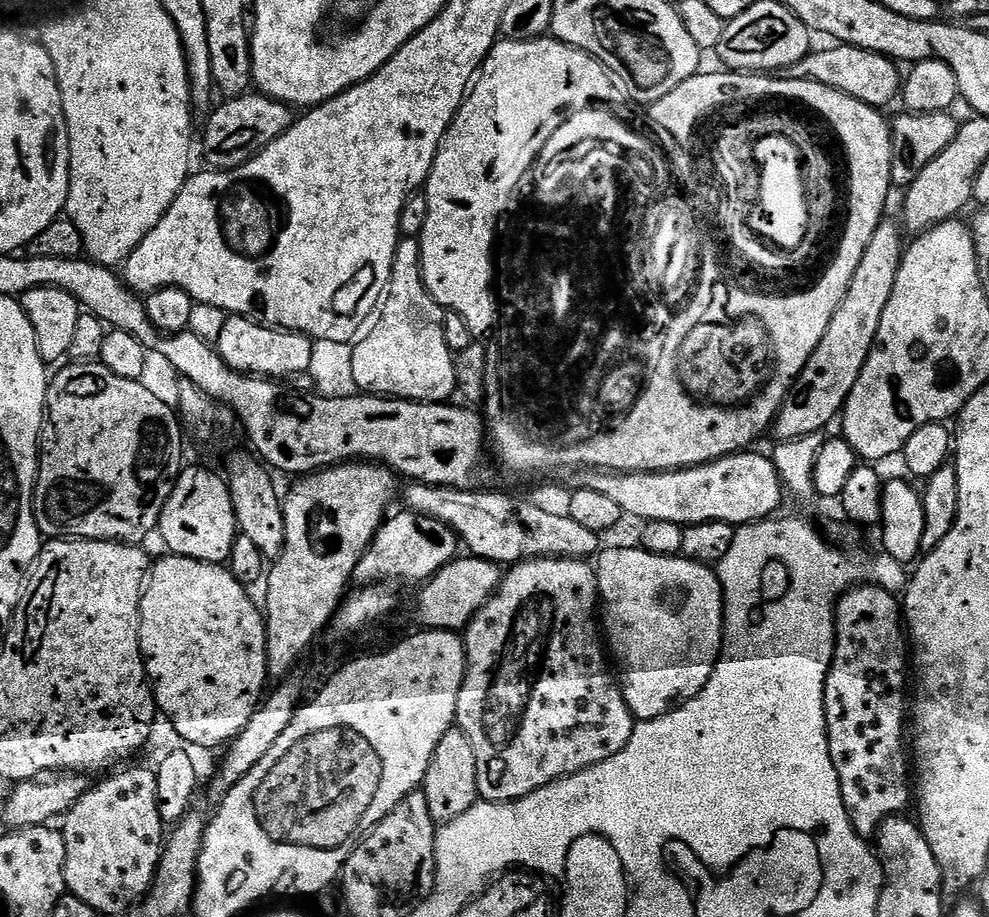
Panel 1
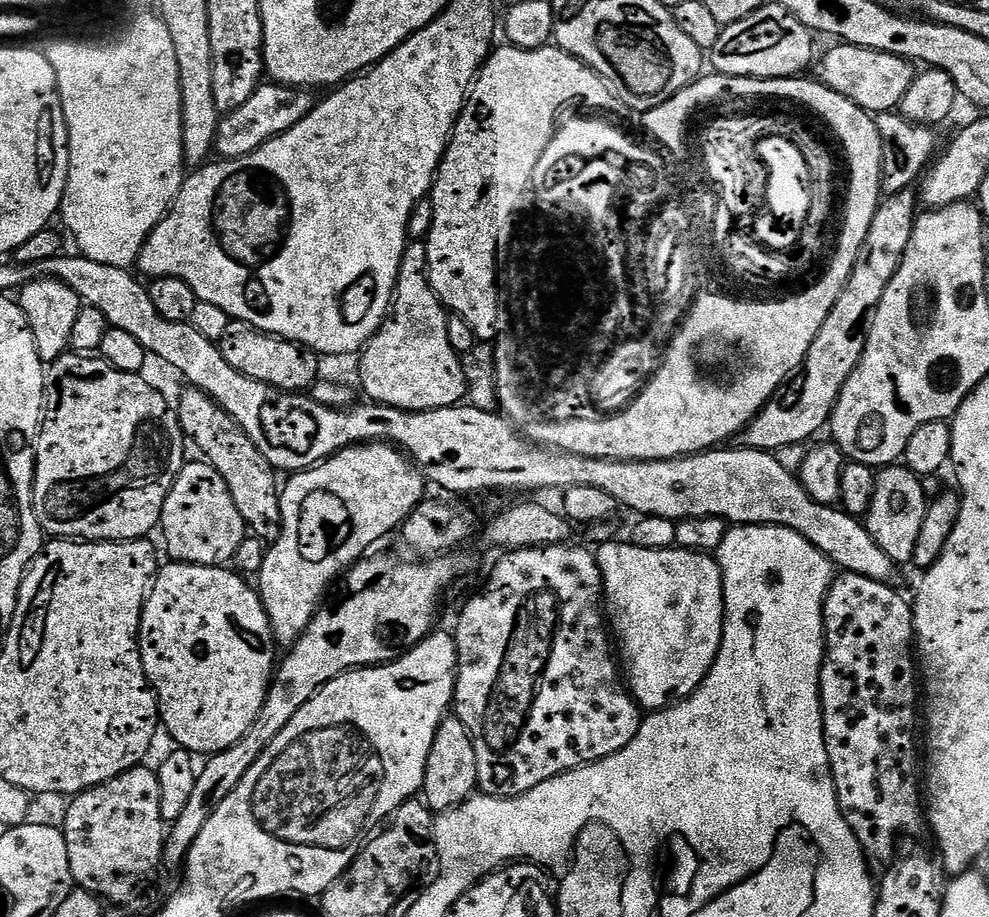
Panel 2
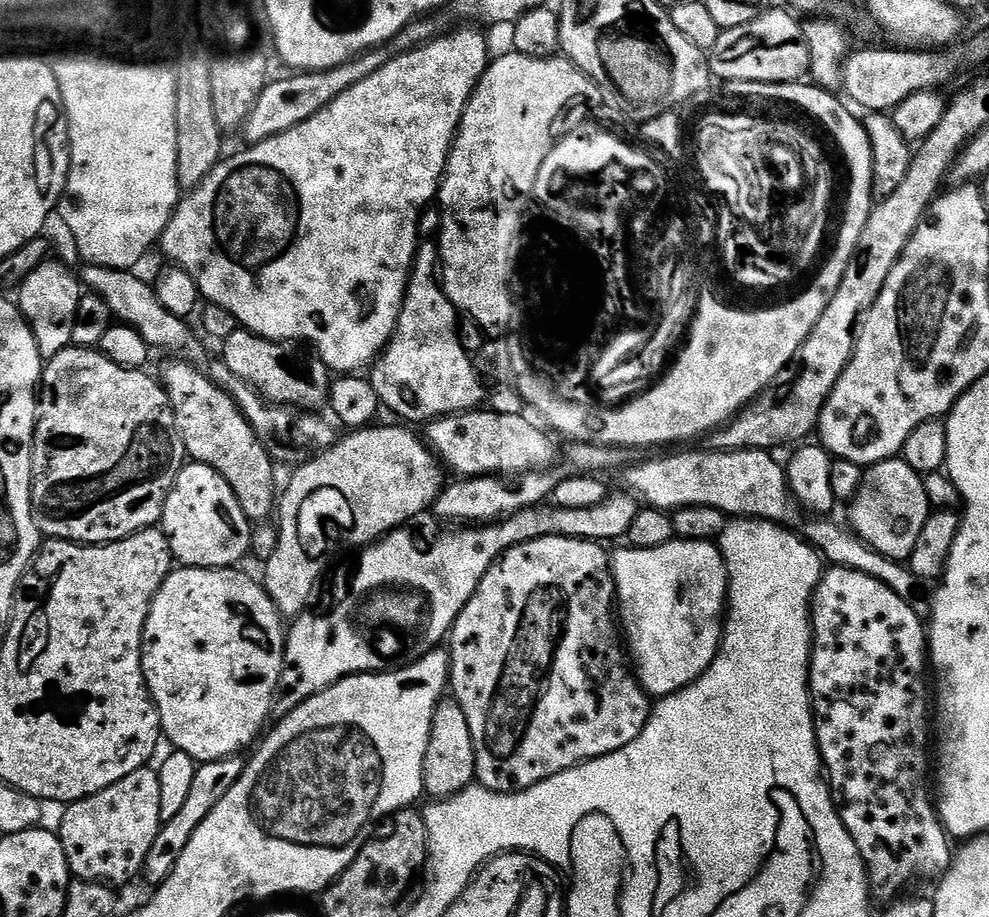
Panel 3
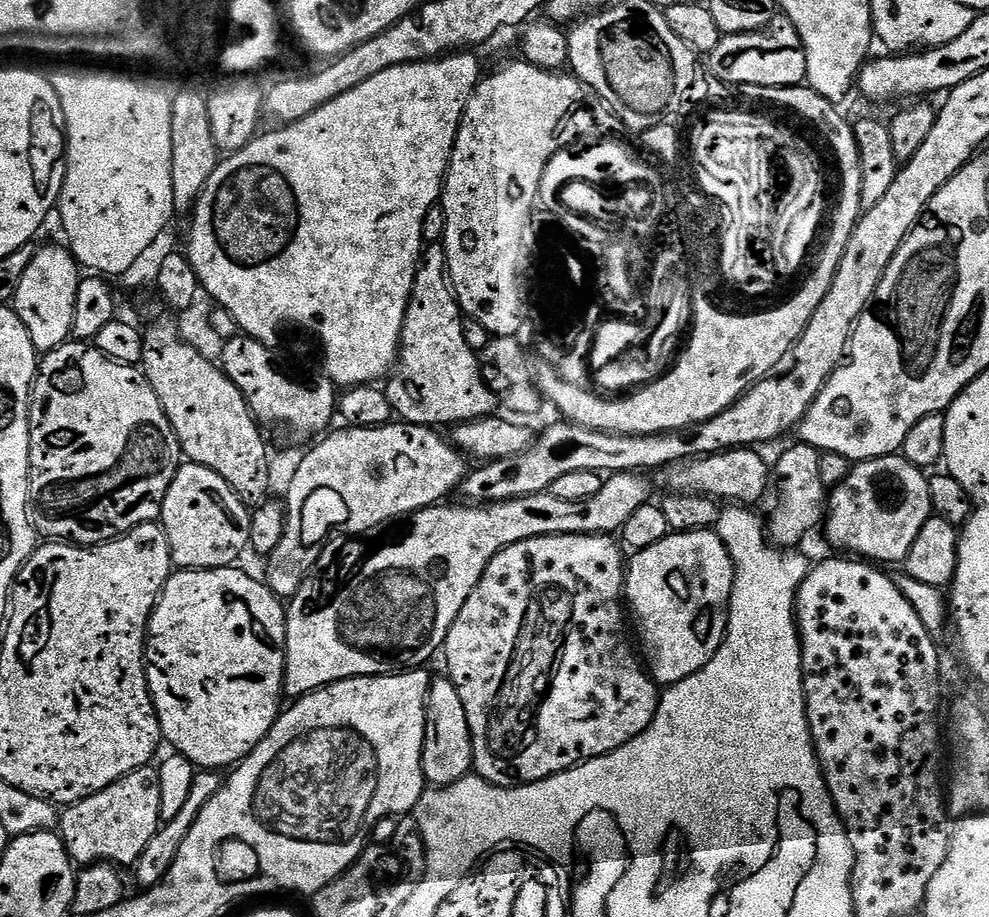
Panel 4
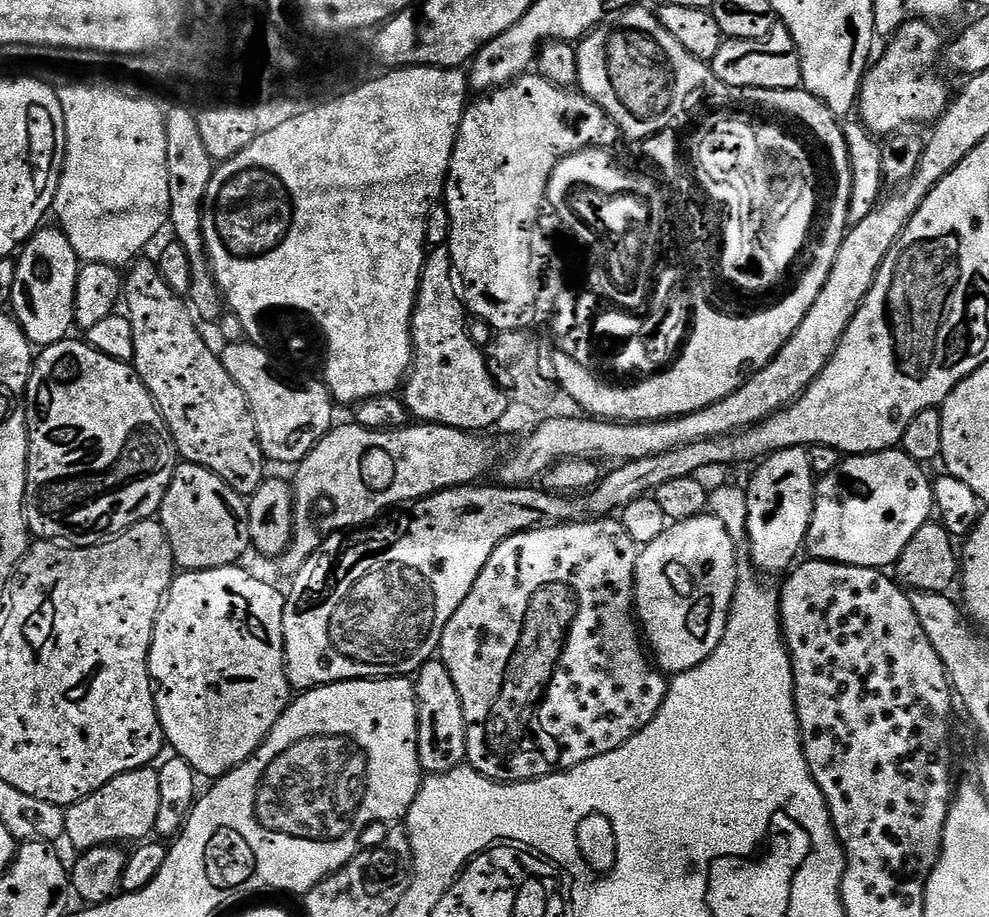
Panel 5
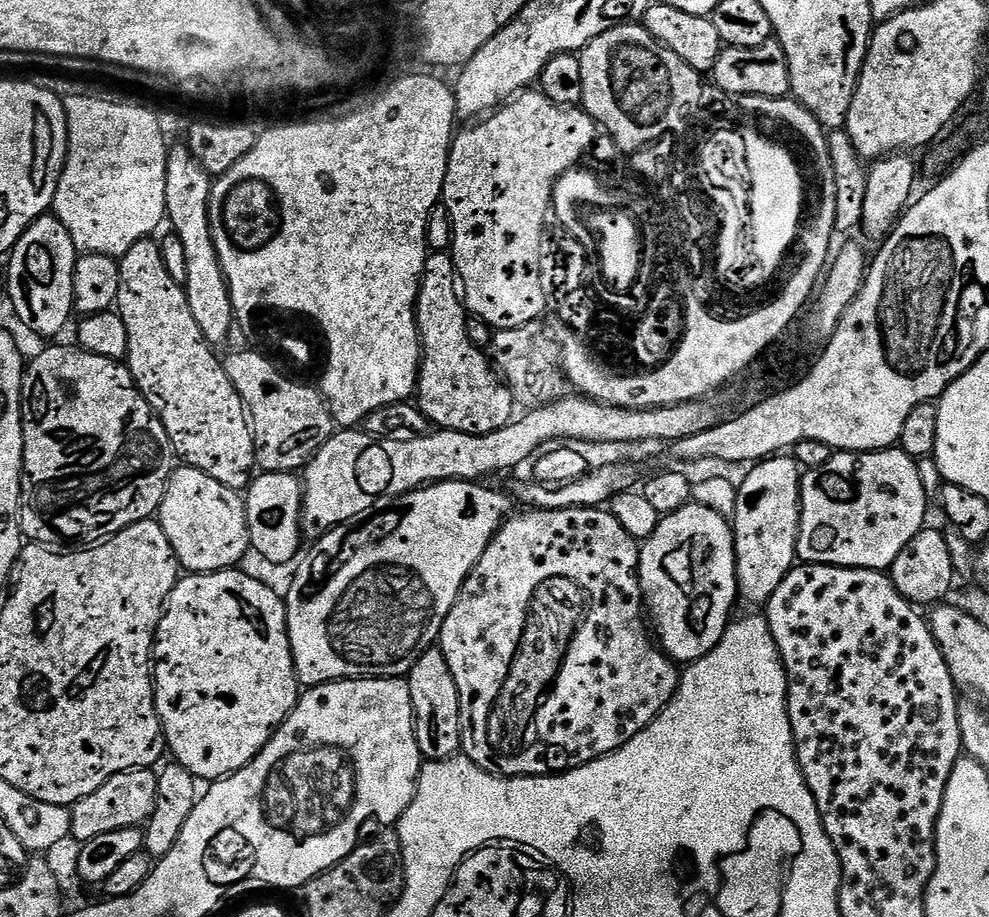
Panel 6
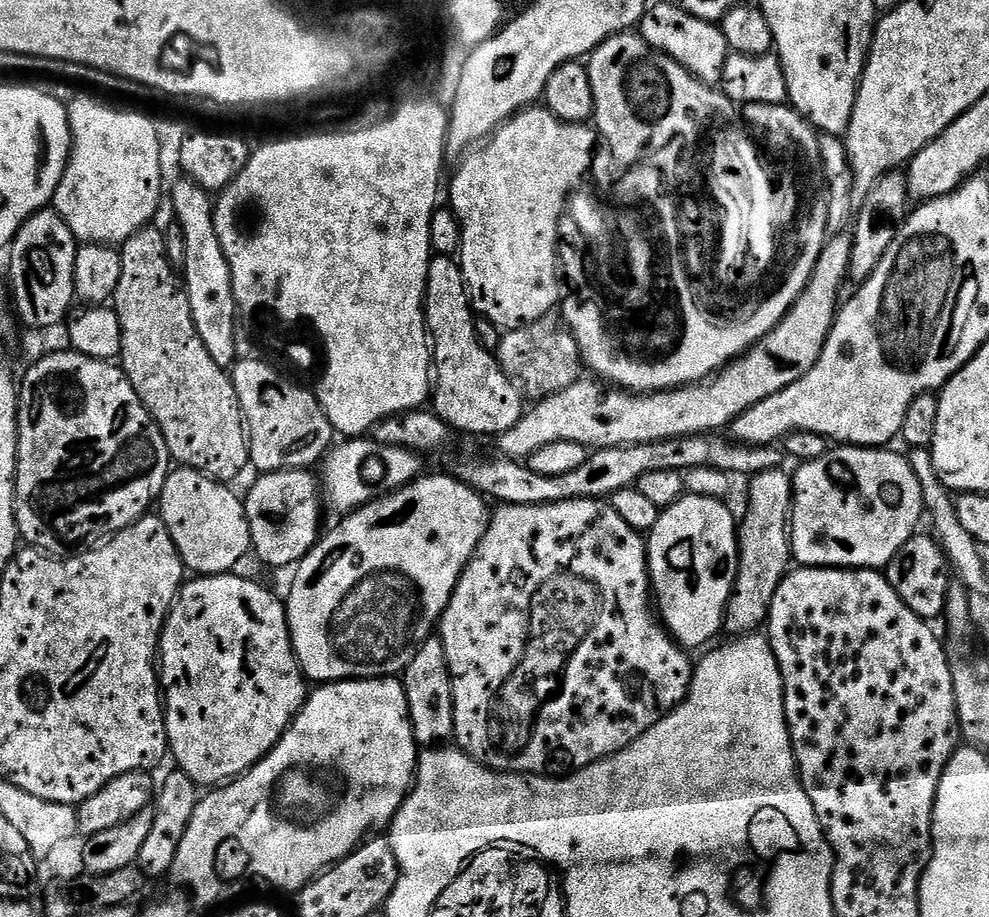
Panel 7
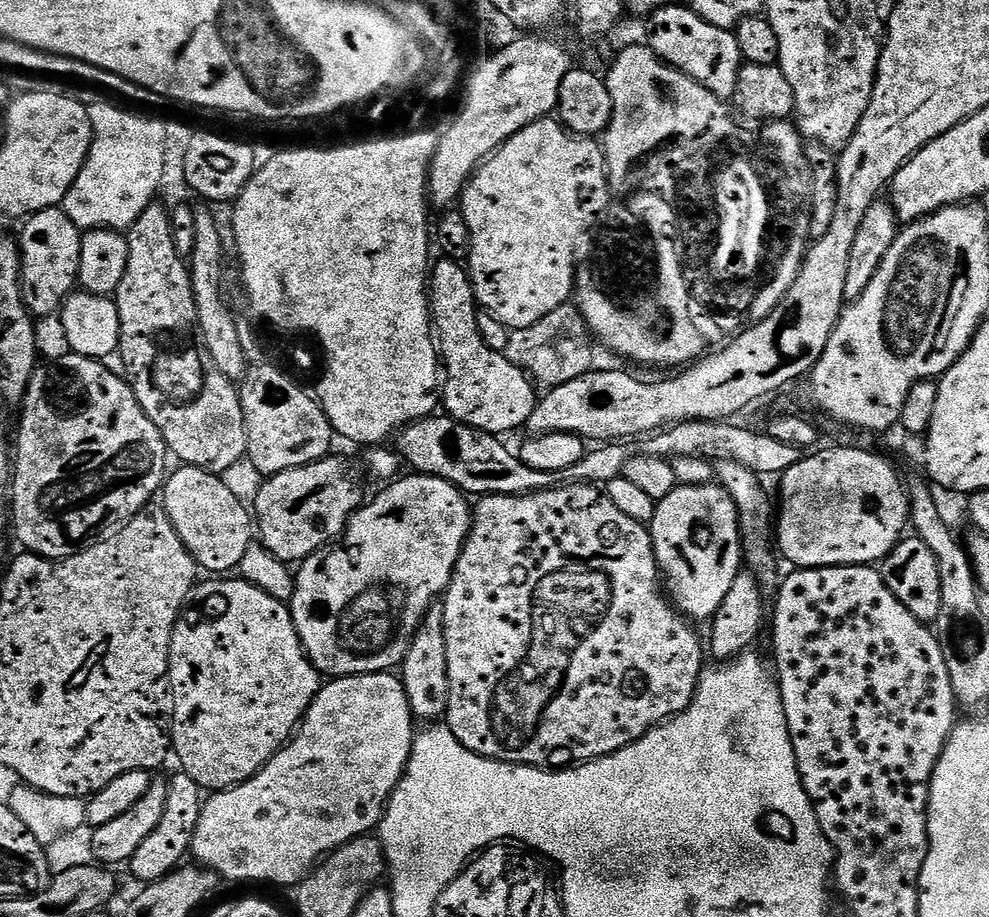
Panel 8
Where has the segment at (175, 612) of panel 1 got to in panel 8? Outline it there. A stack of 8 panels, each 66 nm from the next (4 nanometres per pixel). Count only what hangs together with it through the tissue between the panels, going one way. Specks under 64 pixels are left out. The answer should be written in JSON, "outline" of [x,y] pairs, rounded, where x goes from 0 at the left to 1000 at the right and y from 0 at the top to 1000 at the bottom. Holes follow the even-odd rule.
{"outline":[[[235,630],[211,631],[214,632],[211,637],[203,636],[195,644],[192,658],[182,668],[182,674],[178,678],[178,686],[174,689],[174,703],[170,714],[170,744],[174,757],[173,819],[176,824],[182,828],[181,836],[184,841],[192,848],[196,848],[196,853],[200,853],[203,862],[237,859],[241,855],[248,855],[256,846],[260,846],[268,833],[277,828],[279,821],[295,806],[297,799],[302,795],[307,780],[310,779],[312,770],[317,766],[317,761],[323,757],[326,749],[325,734],[320,732],[319,726],[314,724],[311,715],[307,712],[307,706],[301,696],[301,687],[295,677],[292,660],[286,654],[279,654],[246,630],[231,631]]]}

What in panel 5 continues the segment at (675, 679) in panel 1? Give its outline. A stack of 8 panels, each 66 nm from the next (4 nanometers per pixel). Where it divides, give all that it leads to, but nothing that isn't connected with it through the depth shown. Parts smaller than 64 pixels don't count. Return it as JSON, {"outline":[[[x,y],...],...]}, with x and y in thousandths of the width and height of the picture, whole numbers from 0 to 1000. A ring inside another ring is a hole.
{"outline":[[[713,561],[676,570],[673,579],[665,582],[661,591],[646,599],[643,607],[641,667],[657,707],[659,701],[661,723],[668,733],[683,735],[698,731],[714,722],[714,718],[718,718],[718,713],[722,713],[730,700],[736,668],[740,666],[740,650],[744,647],[744,598],[745,590],[738,587],[734,574],[730,574],[724,563]]]}

